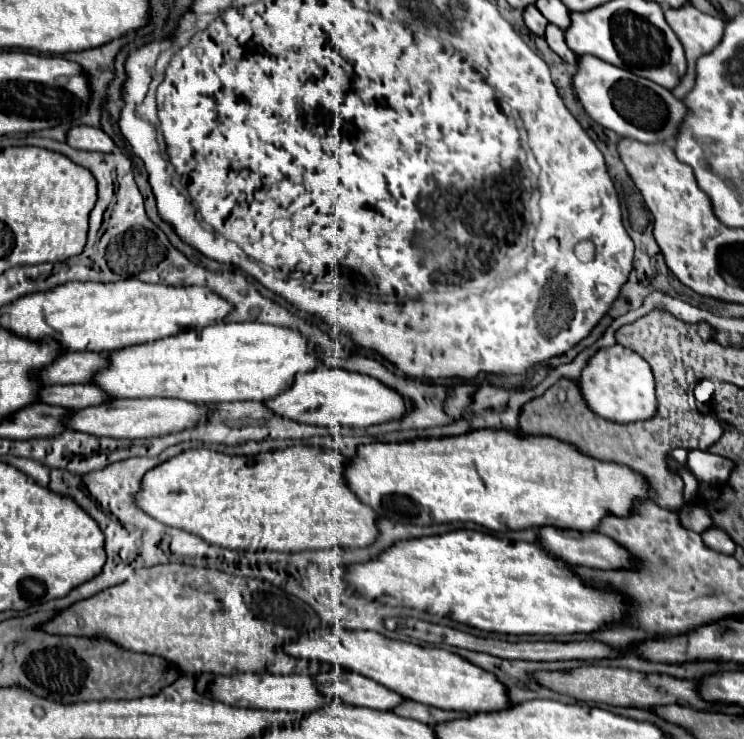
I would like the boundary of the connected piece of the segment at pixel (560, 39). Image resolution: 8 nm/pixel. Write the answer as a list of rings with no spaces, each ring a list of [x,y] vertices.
[[[555,24],[547,26],[547,34],[545,34],[547,44],[551,46],[551,50],[555,50],[565,62],[569,64],[577,64],[577,54],[573,50],[569,50],[569,46],[565,44],[565,32],[561,28],[557,28]]]

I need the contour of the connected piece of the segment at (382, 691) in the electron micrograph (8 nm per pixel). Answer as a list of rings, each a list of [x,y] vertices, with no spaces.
[[[329,670],[317,674],[315,682],[323,694],[329,694],[331,698],[353,706],[363,706],[373,710],[395,710],[399,704],[405,702],[405,698],[399,696],[397,692],[387,690],[375,680],[355,672]]]

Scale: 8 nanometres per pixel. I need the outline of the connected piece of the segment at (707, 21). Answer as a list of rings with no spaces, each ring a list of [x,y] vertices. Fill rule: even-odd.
[[[687,4],[681,8],[667,8],[665,20],[673,26],[687,54],[687,74],[673,90],[677,98],[685,98],[695,86],[695,62],[709,54],[721,40],[725,32],[725,22],[721,18],[699,12],[695,6]]]

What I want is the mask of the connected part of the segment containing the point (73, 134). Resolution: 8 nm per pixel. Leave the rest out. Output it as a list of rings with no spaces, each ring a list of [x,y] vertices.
[[[75,126],[67,134],[67,144],[77,150],[87,150],[87,152],[103,152],[111,154],[115,152],[115,142],[111,136],[107,136],[101,128],[91,128],[91,126]]]

